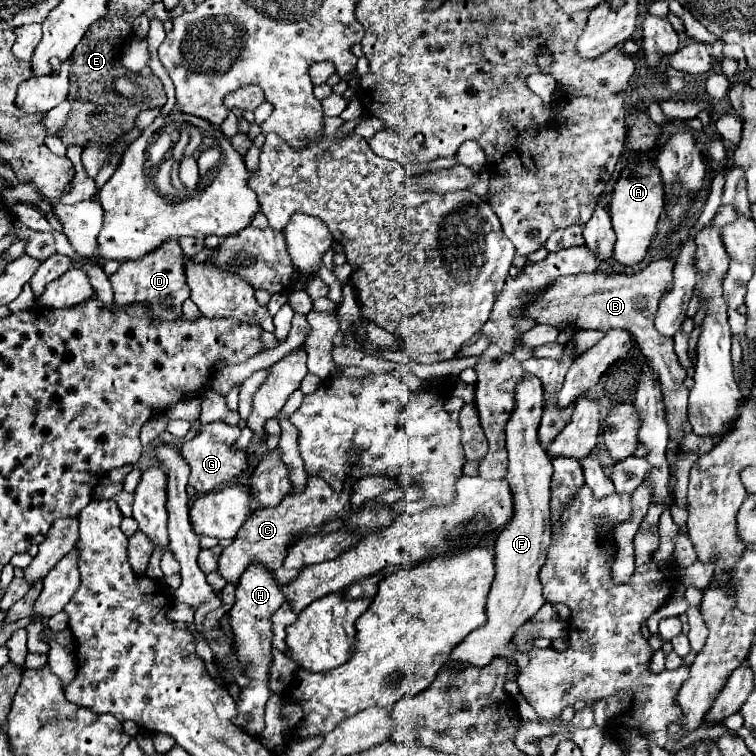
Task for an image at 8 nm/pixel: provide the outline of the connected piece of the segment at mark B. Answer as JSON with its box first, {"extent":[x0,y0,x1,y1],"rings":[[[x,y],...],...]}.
{"extent":[523,259,689,445],"rings":[[[661,259],[661,261],[653,261],[651,265],[647,265],[643,271],[639,271],[635,275],[623,275],[623,273],[589,273],[589,275],[585,275],[585,273],[581,273],[581,275],[561,277],[555,283],[551,283],[545,291],[541,291],[541,295],[537,295],[533,301],[525,303],[523,315],[525,315],[525,319],[533,319],[537,325],[551,325],[551,327],[557,327],[557,329],[563,323],[569,325],[569,323],[575,323],[575,321],[579,323],[579,329],[581,329],[581,321],[583,321],[583,329],[607,331],[609,327],[623,327],[629,333],[633,333],[641,353],[647,359],[649,369],[653,371],[653,375],[659,381],[659,387],[661,387],[661,393],[663,393],[663,403],[665,403],[665,417],[667,417],[667,425],[671,429],[669,439],[679,445],[681,439],[687,435],[681,429],[681,425],[687,423],[687,395],[689,395],[689,389],[685,387],[687,371],[679,365],[679,359],[673,351],[673,339],[667,339],[667,337],[659,335],[657,329],[653,327],[653,319],[655,319],[659,299],[673,285],[673,267],[675,267],[675,261]]]}

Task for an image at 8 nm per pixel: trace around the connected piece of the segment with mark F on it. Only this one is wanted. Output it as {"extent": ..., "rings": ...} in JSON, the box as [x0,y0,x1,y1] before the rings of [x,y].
{"extent":[443,373,553,693],"rings":[[[525,373],[521,377],[521,381],[517,383],[515,387],[515,409],[507,421],[507,427],[505,427],[505,435],[507,435],[507,451],[509,451],[509,485],[513,487],[513,497],[515,497],[515,515],[513,519],[509,521],[509,525],[499,533],[497,541],[495,541],[495,581],[491,585],[491,591],[489,591],[489,601],[487,601],[487,623],[483,627],[479,627],[477,631],[469,633],[465,637],[465,641],[461,641],[449,655],[447,663],[443,665],[445,669],[451,671],[451,681],[449,685],[445,687],[445,693],[447,691],[453,691],[453,679],[457,679],[457,673],[463,671],[465,667],[485,667],[489,665],[495,657],[503,657],[503,659],[509,659],[516,661],[520,669],[527,666],[529,662],[528,654],[523,654],[519,651],[515,651],[515,645],[513,645],[513,635],[515,631],[525,625],[539,609],[541,605],[545,603],[543,599],[543,593],[541,593],[541,583],[539,583],[539,569],[545,561],[545,553],[547,553],[547,545],[549,545],[549,539],[551,539],[551,517],[549,517],[549,481],[551,481],[551,473],[553,473],[553,467],[551,467],[551,459],[549,455],[541,449],[539,445],[539,439],[537,439],[537,427],[539,427],[539,421],[541,421],[541,413],[543,413],[543,387],[541,387],[541,381],[531,375],[531,373]]]}

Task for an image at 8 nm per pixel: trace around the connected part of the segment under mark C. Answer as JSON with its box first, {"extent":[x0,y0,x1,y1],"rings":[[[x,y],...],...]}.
{"extent":[219,475,357,583],"rings":[[[309,475],[303,491],[291,491],[289,495],[285,495],[285,499],[281,499],[277,507],[261,507],[253,511],[249,519],[241,525],[241,531],[237,531],[237,535],[233,537],[233,543],[223,549],[219,559],[219,573],[227,579],[227,583],[237,583],[251,561],[259,561],[277,571],[283,563],[287,545],[295,537],[299,537],[301,533],[313,535],[327,521],[345,519],[349,515],[349,493],[353,493],[355,481],[357,479],[349,475],[349,479],[345,479],[345,491],[333,491],[333,487],[329,487],[325,479],[321,479],[319,475]]]}

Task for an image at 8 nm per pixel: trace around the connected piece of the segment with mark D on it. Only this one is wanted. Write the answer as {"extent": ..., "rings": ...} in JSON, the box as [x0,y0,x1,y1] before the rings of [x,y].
{"extent":[109,239,189,319],"rings":[[[169,239],[169,243],[163,243],[157,247],[157,251],[151,251],[135,261],[125,261],[119,265],[119,269],[109,277],[115,293],[117,305],[129,305],[129,303],[147,303],[153,309],[153,315],[159,319],[179,319],[181,303],[189,297],[189,287],[185,283],[183,275],[183,253],[175,239]]]}

